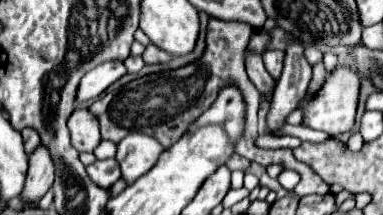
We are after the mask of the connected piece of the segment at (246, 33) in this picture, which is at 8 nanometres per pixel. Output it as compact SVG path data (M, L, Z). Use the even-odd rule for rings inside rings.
M209 20L209 32L207 32L207 50L201 58L201 62L193 62L185 68L171 70L171 72L161 72L161 74L149 74L143 78L137 78L129 82L127 86L119 90L105 92L101 98L97 98L89 110L91 114L97 116L99 128L101 128L101 138L111 140L111 142L121 142L127 134L131 132L141 132L157 142L161 142L163 148L169 148L175 144L187 126L205 110L209 104L217 98L217 92L227 86L227 84L237 84L241 88L245 100L247 100L247 114L245 114L245 136L237 142L235 152L261 164L279 164L283 168L291 168L301 174L301 182L297 184L297 196L307 196L307 194L329 194L331 188L321 180L321 176L307 164L299 162L293 156L293 150L289 148L277 148L277 150L265 150L255 144L259 132L257 132L257 108L259 108L259 92L257 88L249 82L247 72L245 72L245 48L249 42L253 28L245 22L225 22L225 20Z

